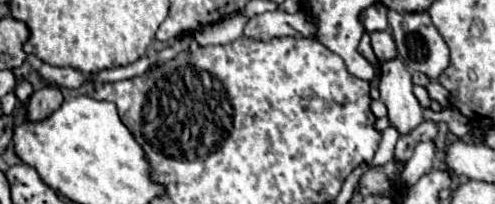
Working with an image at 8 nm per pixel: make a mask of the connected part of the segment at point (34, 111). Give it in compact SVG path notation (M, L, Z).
M45 85L43 89L35 91L29 99L27 107L27 121L43 121L49 117L53 111L57 111L63 103L63 95L59 87L55 85Z

